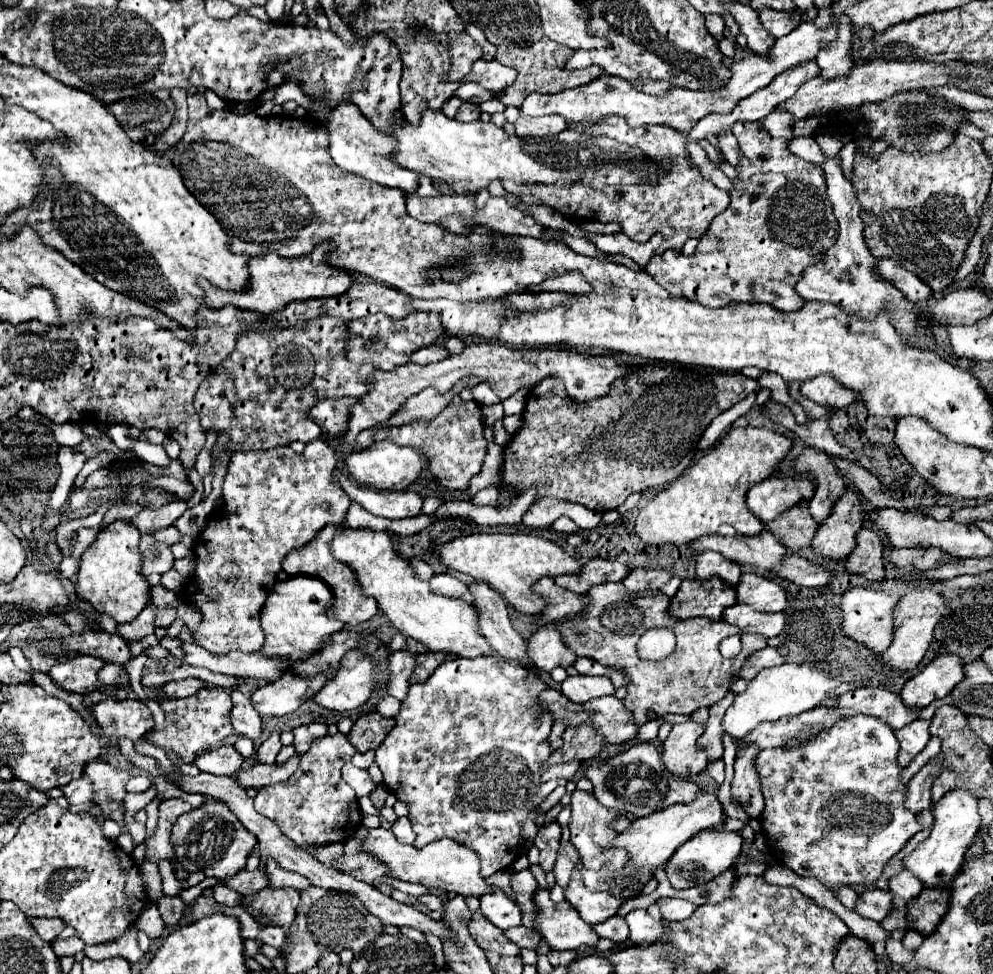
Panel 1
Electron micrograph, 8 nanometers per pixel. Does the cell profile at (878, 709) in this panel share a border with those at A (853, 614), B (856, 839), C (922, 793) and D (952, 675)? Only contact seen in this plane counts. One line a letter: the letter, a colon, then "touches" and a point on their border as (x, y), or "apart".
A: apart
B: touches (874, 717)
C: apart
D: touches (904, 703)

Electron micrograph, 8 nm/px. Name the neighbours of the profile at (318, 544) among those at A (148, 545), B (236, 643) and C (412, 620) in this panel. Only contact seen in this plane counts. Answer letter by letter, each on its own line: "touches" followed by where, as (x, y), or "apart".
A: apart
B: touches (306, 542)
C: touches (346, 564)

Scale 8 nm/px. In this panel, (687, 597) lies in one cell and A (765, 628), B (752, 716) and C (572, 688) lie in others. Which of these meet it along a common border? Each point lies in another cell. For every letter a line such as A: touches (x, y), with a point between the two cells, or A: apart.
A: touches (726, 608)
B: apart
C: apart

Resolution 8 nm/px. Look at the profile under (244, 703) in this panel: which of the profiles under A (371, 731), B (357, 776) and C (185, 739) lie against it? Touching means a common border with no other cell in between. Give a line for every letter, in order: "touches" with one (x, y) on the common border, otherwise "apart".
A: apart
B: apart
C: touches (230, 711)

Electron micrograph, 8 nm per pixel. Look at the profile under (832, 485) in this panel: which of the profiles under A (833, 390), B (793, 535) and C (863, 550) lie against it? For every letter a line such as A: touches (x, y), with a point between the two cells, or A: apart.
A: apart
B: touches (811, 515)
C: apart

